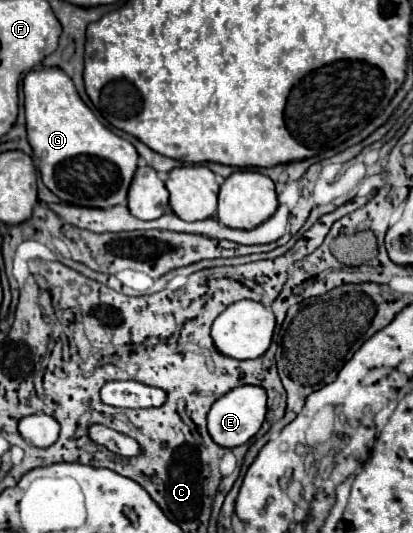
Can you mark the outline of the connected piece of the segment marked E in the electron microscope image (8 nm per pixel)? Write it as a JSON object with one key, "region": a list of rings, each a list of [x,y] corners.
{"region":[[[245,384],[239,388],[233,388],[231,392],[227,392],[225,396],[221,396],[209,410],[207,414],[207,430],[211,434],[211,438],[225,448],[235,448],[245,444],[247,440],[251,440],[261,424],[265,422],[267,416],[267,396],[263,388],[257,388],[253,384]]]}

